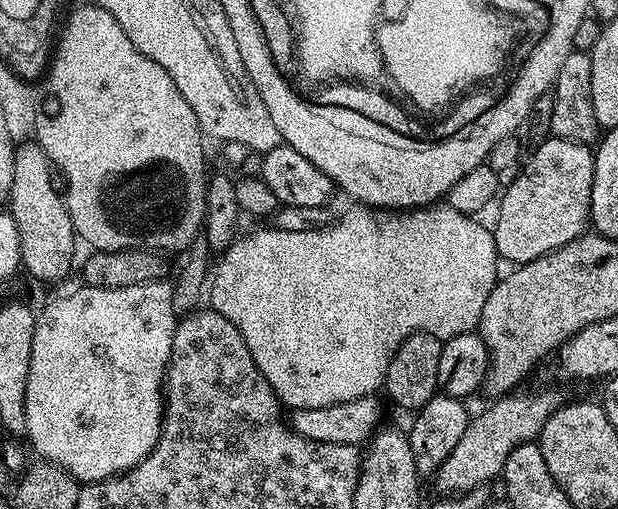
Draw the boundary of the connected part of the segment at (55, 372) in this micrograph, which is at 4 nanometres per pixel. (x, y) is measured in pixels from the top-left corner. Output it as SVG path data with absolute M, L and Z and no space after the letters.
M168 279L143 282L139 286L123 286L123 290L103 290L81 286L78 292L70 296L61 296L53 300L37 316L35 334L31 342L31 362L27 374L27 426L24 435L29 436L33 448L38 452L42 461L58 464L65 472L70 472L74 480L82 485L94 484L100 480L110 480L112 476L120 476L129 472L151 454L151 450L161 437L161 426L165 414L163 403L163 389L165 387L165 372L169 369L171 350L173 349L173 331L177 329L178 313L172 308L173 284Z

